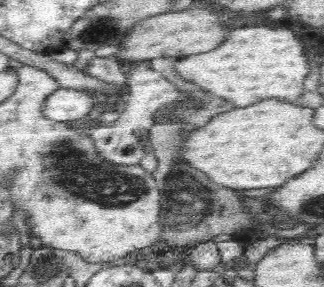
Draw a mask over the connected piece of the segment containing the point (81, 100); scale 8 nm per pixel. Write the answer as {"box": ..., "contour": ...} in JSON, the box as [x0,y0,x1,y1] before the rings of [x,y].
{"box":[43,88,95,123],"contour":[[[59,88],[43,103],[44,117],[56,123],[67,123],[89,115],[95,96],[84,90]]]}

